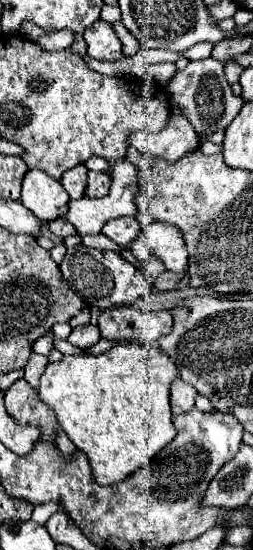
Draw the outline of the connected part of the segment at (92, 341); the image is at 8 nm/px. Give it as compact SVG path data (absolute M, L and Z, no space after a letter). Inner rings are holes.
M87 324L87 326L81 326L81 328L73 328L73 332L71 332L71 336L67 340L73 346L79 346L79 348L87 350L87 348L95 346L99 342L99 338L101 338L99 328L95 324Z

